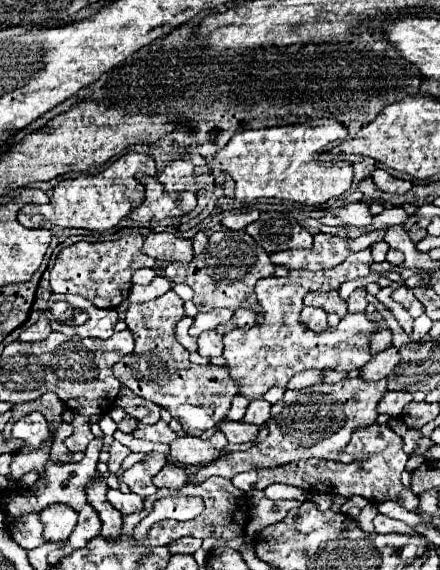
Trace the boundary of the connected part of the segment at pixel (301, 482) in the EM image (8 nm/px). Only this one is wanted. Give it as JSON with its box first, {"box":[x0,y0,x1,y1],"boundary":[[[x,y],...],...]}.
{"box":[231,422,407,504],"boundary":[[[373,422],[371,426],[363,426],[353,432],[350,442],[344,448],[348,454],[355,456],[365,456],[361,460],[349,462],[349,464],[339,464],[333,460],[321,460],[321,458],[309,458],[309,460],[299,460],[291,462],[287,466],[275,466],[273,470],[251,470],[251,472],[241,472],[237,474],[231,482],[245,490],[263,490],[269,484],[291,484],[307,494],[329,494],[329,496],[363,496],[365,500],[373,504],[381,504],[385,500],[399,500],[401,490],[405,488],[401,484],[401,472],[405,470],[407,454],[403,452],[403,440],[399,438],[387,424],[377,424]]]}

